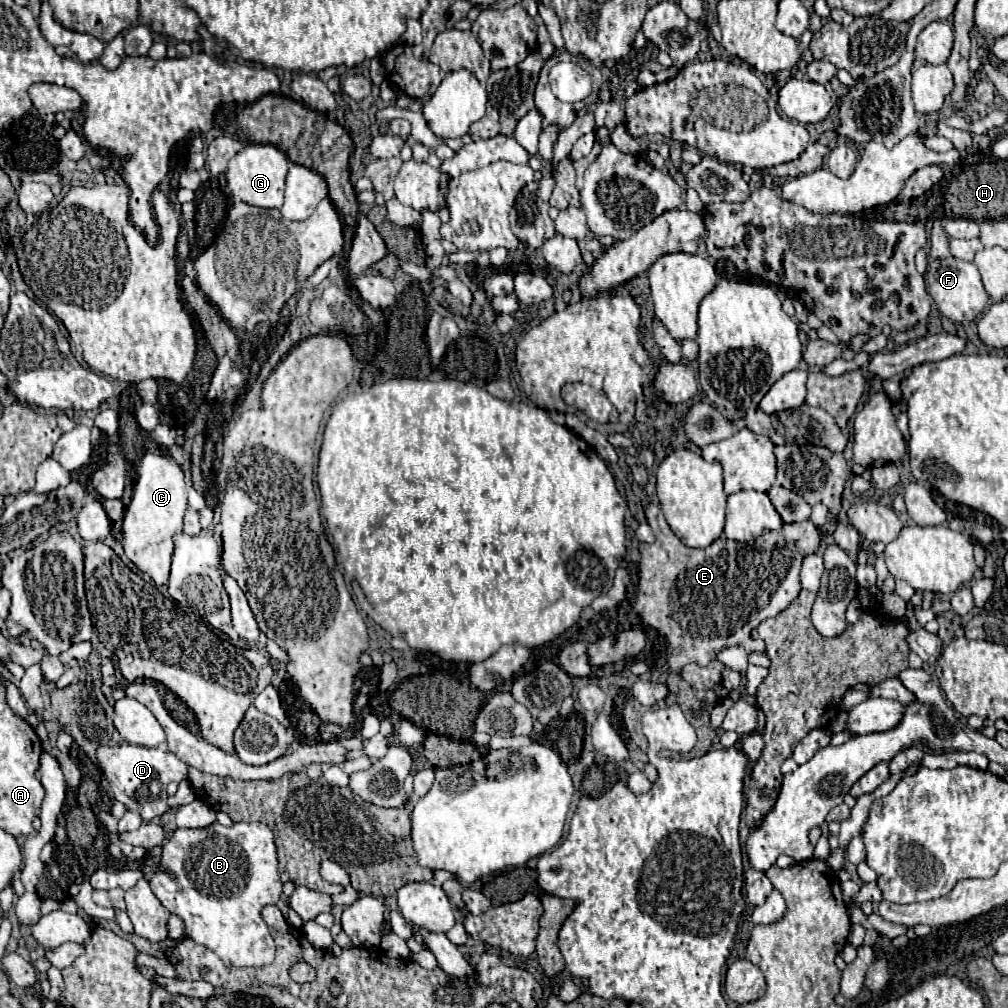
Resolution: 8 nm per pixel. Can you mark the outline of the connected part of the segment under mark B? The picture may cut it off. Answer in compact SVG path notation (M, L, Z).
M213 823L205 829L177 829L163 845L163 857L161 857L161 871L155 873L155 877L149 881L151 883L151 889L153 893L157 895L157 899L175 915L179 915L183 921L185 921L185 935L195 939L197 943L205 945L207 949L211 949L213 953L217 953L221 957L221 961L227 965L227 967L265 967L269 963L273 963L275 959L275 943L273 943L273 937L267 929L267 925L261 921L261 909L265 905L271 905L271 903L277 903L279 897L281 897L281 879L279 879L279 873L277 873L277 849L275 849L275 839L273 839L273 833L267 825L263 823L235 823L233 827L223 827L219 823Z

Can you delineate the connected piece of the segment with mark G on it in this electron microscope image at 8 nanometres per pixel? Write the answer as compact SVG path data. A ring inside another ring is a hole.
M245 143L245 147L229 161L229 169L227 169L229 195L231 195L231 199L239 199L239 201L255 205L255 207L281 209L287 169L289 169L289 159L275 145Z

